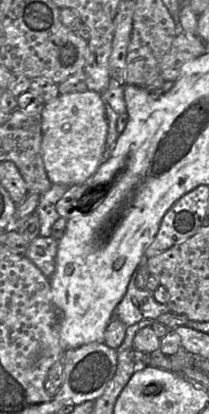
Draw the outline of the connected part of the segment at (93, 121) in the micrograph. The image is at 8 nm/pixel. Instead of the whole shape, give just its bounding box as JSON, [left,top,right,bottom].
[41,89,108,187]

